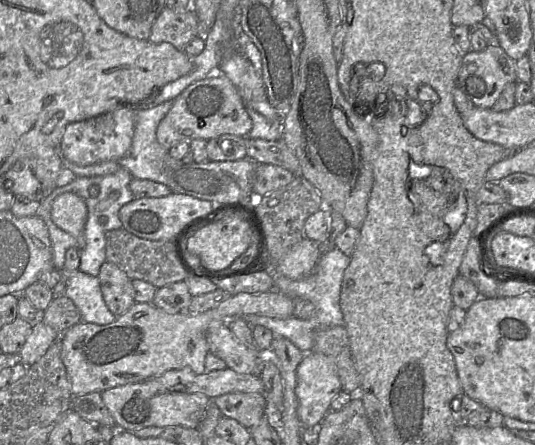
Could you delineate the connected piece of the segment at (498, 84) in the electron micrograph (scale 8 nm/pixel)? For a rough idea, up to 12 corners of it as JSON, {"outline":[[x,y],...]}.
{"outline":[[499,44],[463,54],[456,86],[474,107],[492,109],[517,81]]}

